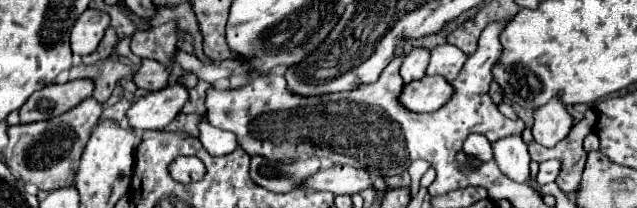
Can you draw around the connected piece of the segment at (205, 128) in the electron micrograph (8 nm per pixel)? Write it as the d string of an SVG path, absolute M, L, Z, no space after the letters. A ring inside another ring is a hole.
M200 123L200 141L210 155L228 155L240 147L232 133L220 131L210 123Z

